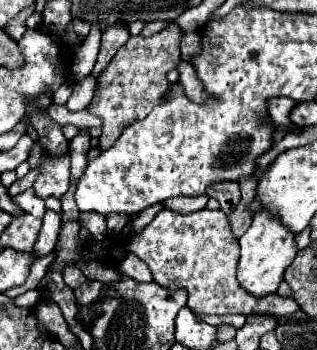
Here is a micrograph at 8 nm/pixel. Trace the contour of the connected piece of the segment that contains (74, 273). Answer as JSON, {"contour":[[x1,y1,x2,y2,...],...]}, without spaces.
{"contour":[[67,265,65,269,63,269,63,279,65,279,65,283,71,287,71,289,77,289,77,287,81,287,85,281,87,281,87,277,81,273,81,269,79,267,75,267,75,265]]}

